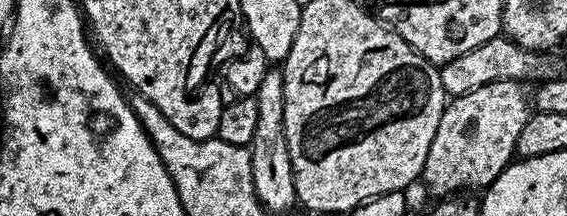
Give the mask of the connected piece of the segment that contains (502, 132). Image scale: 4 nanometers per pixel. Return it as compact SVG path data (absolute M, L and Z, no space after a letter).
M493 82L447 101L420 175L427 188L438 194L434 196L481 191L515 161L516 140L532 113L528 94L520 87L518 82Z

